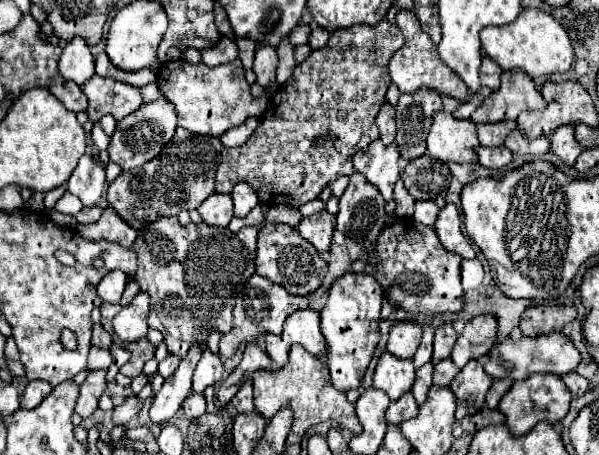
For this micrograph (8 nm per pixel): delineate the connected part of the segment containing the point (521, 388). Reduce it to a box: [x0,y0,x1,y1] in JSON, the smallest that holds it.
[498,374,570,436]

